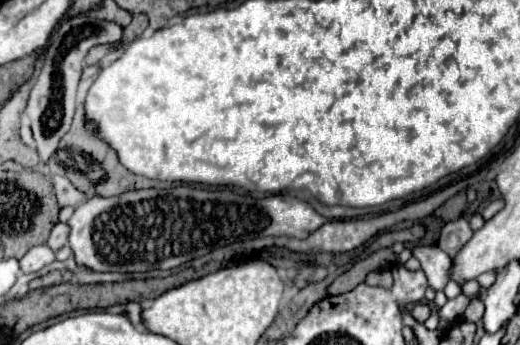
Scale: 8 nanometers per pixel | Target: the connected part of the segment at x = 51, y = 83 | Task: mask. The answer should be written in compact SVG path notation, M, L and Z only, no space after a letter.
M69 17L65 19L53 33L49 47L45 51L45 61L41 73L35 79L31 89L27 115L31 119L33 137L39 149L41 161L47 161L59 145L59 139L69 131L73 115L75 115L75 97L77 85L83 71L85 55L97 45L119 45L123 37L123 27L115 21L103 21L95 17Z

